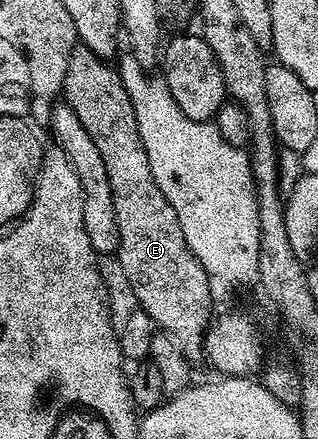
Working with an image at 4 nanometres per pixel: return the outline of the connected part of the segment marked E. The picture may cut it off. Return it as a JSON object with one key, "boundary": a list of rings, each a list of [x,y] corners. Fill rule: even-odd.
{"boundary":[[[79,44],[71,52],[71,60],[67,64],[63,102],[73,109],[75,116],[79,116],[83,128],[87,128],[91,141],[95,143],[99,156],[103,156],[107,180],[111,183],[111,200],[115,200],[115,220],[119,220],[119,248],[116,258],[121,261],[123,271],[134,289],[138,307],[145,310],[147,316],[151,316],[158,331],[170,334],[190,363],[197,364],[203,358],[205,331],[215,314],[215,299],[211,296],[209,277],[207,272],[203,272],[203,264],[195,260],[191,248],[187,248],[187,240],[183,240],[183,228],[179,228],[179,216],[175,216],[175,208],[167,204],[167,196],[159,192],[159,184],[155,184],[155,176],[151,176],[147,148],[143,148],[143,140],[139,140],[135,108],[131,108],[131,96],[127,96],[123,80],[106,59],[95,56],[91,48]]]}

